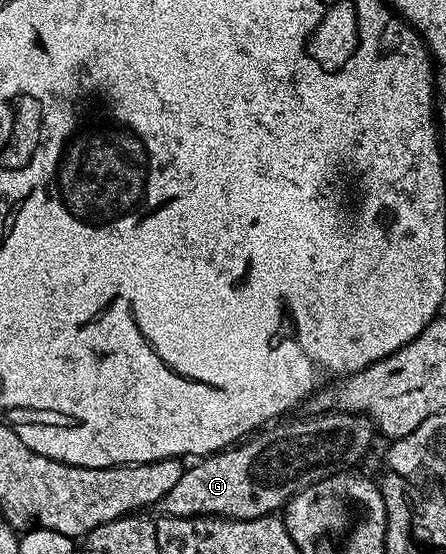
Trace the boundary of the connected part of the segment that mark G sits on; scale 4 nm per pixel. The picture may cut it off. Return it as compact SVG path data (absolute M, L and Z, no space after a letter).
M326 412L309 417L309 420L289 419L265 427L231 448L197 459L193 468L192 465L185 467L182 478L178 478L170 494L160 499L159 511L166 516L223 516L226 520L271 516L279 513L288 499L306 486L322 482L339 472L355 469L359 465L356 463L371 450L374 425L368 417L355 412Z

